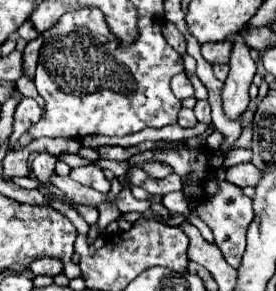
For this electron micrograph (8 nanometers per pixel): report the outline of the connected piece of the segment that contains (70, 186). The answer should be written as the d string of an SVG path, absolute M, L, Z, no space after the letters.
M55 173L53 177L49 177L49 181L51 181L55 187L59 187L67 197L71 197L73 201L77 201L77 203L81 203L81 205L91 205L91 207L95 207L97 203L101 203L101 201L105 199L105 195L97 193L97 191L91 189L91 187L83 187L81 183L73 181L71 177L61 177L61 175Z

